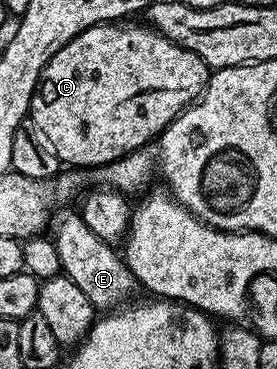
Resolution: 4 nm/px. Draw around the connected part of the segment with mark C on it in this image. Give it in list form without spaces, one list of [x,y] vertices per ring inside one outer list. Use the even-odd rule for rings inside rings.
[[[101,24],[91,26],[88,30],[83,30],[77,38],[70,40],[59,50],[50,61],[44,65],[44,70],[40,74],[40,79],[36,85],[36,91],[32,97],[32,109],[30,111],[30,120],[46,132],[50,144],[54,144],[54,152],[58,152],[61,163],[70,165],[72,168],[95,168],[105,166],[108,162],[113,162],[119,158],[125,158],[128,154],[133,154],[136,150],[149,145],[153,140],[160,137],[161,132],[166,129],[179,114],[188,109],[204,90],[208,87],[210,77],[210,67],[199,58],[194,52],[174,44],[169,38],[163,38],[157,30],[152,29],[147,24],[141,26],[124,26],[128,24]]]

